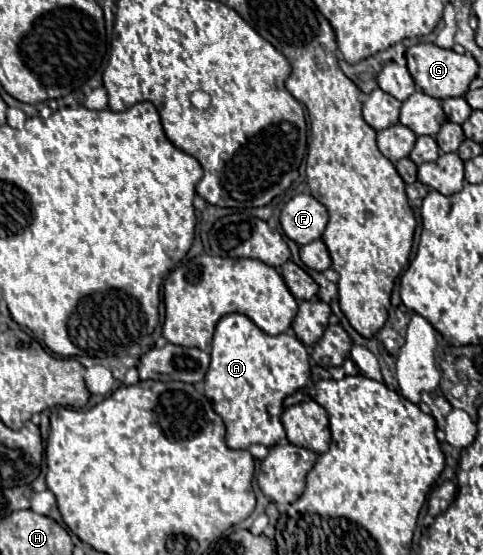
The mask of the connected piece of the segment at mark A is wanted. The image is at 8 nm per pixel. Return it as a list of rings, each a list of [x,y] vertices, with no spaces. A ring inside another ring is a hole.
[[[227,314],[217,322],[211,364],[205,374],[205,396],[227,428],[227,446],[241,450],[251,444],[275,446],[285,438],[279,420],[283,400],[309,380],[311,366],[303,342],[293,334],[269,336],[245,314]]]

